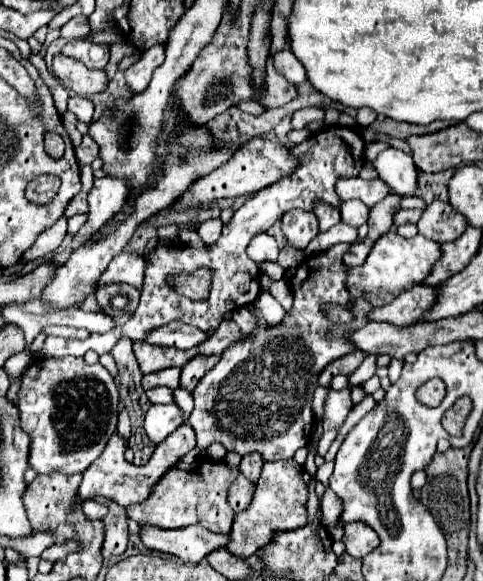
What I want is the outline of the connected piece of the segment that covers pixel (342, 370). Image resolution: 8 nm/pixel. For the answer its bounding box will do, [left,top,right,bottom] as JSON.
[318,350,366,388]

